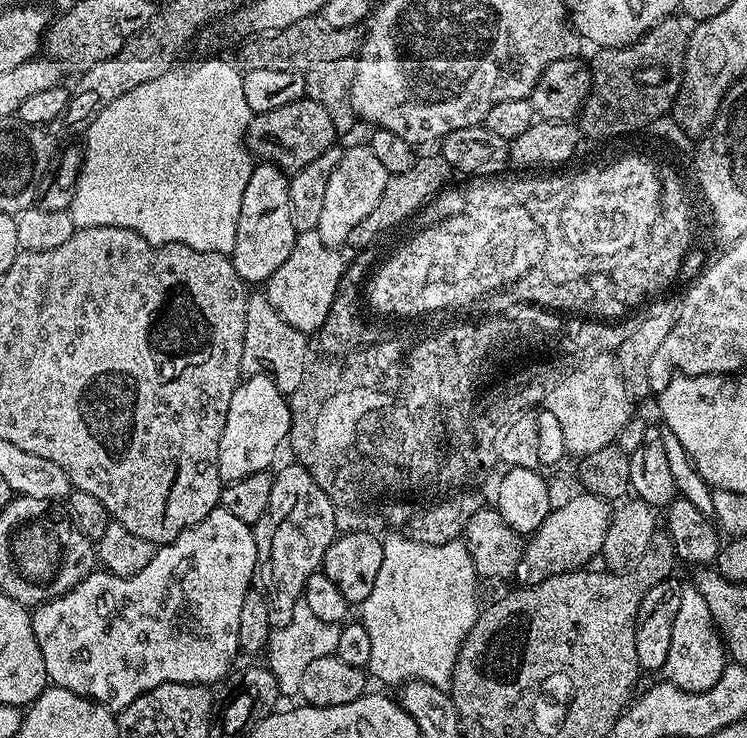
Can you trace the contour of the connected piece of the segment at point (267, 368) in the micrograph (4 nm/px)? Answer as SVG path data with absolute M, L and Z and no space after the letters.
M253 291L246 306L246 334L242 346L241 377L268 376L275 382L280 392L290 394L298 390L302 382L309 355L309 337L303 332L294 330L294 326L290 326L290 322L286 322L286 318L278 314L278 310L270 306L263 291Z

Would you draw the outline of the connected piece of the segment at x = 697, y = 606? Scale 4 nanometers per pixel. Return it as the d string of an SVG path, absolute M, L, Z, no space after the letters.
M694 584L683 585L681 605L678 606L677 617L674 618L673 635L670 638L669 653L666 654L666 662L663 663L660 674L669 684L676 685L687 692L708 692L714 683L718 682L728 665L726 645L720 637L713 618L710 616L709 604Z

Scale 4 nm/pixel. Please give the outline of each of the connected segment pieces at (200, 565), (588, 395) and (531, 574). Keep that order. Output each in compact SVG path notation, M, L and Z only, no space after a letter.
M217 506L210 514L206 514L206 518L202 518L202 522L182 530L182 534L178 534L178 538L174 538L170 544L159 545L154 558L150 558L149 564L138 574L115 576L103 570L93 570L86 579L78 582L76 588L72 588L58 598L47 600L45 604L35 605L31 609L34 638L38 638L38 650L42 650L42 662L46 662L46 674L49 681L55 687L65 688L74 694L85 696L88 700L96 700L102 706L113 710L130 706L130 702L134 702L134 698L154 690L154 686L163 684L219 685L233 667L232 659L235 658L236 652L241 651L238 638L238 618L242 611L242 598L246 598L248 589L253 587L255 575L256 534L253 525L234 518L234 514Z
M605 354L590 358L558 382L547 396L546 408L558 418L567 451L583 458L616 442L616 435L634 414L632 403L634 397L618 370L615 355Z
M581 491L579 495L570 497L561 508L560 505L553 507L552 513L544 519L542 526L538 526L538 530L531 533L530 539L525 543L522 558L516 567L515 579L521 585L537 584L563 572L583 569L585 566L591 565L588 563L595 556L597 559L603 553L606 530L612 521L613 505L609 501L603 500L601 496L594 496L586 491Z

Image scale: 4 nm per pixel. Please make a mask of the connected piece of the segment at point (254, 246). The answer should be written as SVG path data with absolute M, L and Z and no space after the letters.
M257 163L250 174L250 182L246 182L246 190L242 190L242 210L238 210L238 234L234 234L234 250L230 259L238 278L248 286L260 286L272 277L274 270L290 258L290 250L294 250L297 238L296 227L290 218L290 186L289 177L282 169L273 164Z

